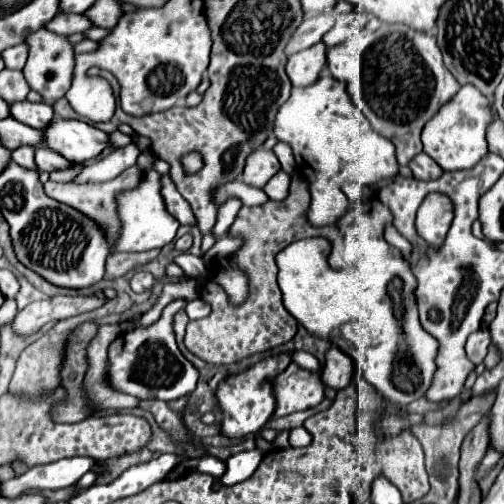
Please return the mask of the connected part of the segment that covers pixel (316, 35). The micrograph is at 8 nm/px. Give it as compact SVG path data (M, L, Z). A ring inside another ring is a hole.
M327 13L319 17L305 17L303 23L297 27L295 35L291 37L291 43L287 43L287 57L319 43L321 37L333 27L333 23L335 23L335 15L327 15Z

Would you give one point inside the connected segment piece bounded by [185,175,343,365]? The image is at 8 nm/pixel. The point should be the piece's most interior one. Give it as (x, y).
(230, 332)

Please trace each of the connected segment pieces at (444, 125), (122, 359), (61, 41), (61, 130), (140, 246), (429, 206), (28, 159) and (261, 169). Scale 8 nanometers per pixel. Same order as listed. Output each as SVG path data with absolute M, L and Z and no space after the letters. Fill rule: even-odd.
M471 83L463 85L455 97L451 97L427 125L421 133L423 151L435 159L443 171L459 171L459 169L471 169L477 165L481 157L487 155L487 127L493 119L493 99L483 95L477 87L471 87Z
M185 299L171 301L157 323L145 329L135 329L129 333L121 333L109 347L109 379L117 389L123 389L137 399L161 399L173 401L195 391L195 383L199 379L199 371L183 357L175 343L175 333L171 327L173 315L185 309Z
M43 27L39 31L25 31L25 45L29 47L29 59L23 67L23 75L29 87L37 91L45 99L45 103L53 105L53 101L63 97L71 87L71 75L75 67L73 43L65 35L57 35Z
M55 119L45 129L45 145L75 163L95 159L107 147L111 147L109 135L105 131L97 129L93 123L75 119Z
M147 171L141 185L133 191L125 191L119 195L119 217L123 221L117 249L119 251L149 251L149 249L161 249L175 241L179 221L167 211L159 191L159 173L157 171Z
M429 193L417 211L417 233L429 245L439 247L445 241L453 217L455 207L451 207L451 199L447 199L443 193Z
M19 147L19 149L15 149L13 155L11 155L11 159L13 159L17 165L25 167L25 169L35 169L35 171L39 171L39 169L35 167L35 149L33 149L33 147Z
M263 147L255 149L245 163L245 171L243 171L243 181L251 187L265 187L265 183L281 169L279 159L275 157L273 151L267 151Z

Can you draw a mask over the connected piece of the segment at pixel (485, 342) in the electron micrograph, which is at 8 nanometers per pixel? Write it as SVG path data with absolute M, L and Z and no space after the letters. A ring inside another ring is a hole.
M481 327L477 333L473 333L467 339L467 345L465 345L465 351L467 351L469 361L473 361L475 365L483 363L483 359L487 355L489 343L491 343L491 335L489 335L489 329L487 327Z

